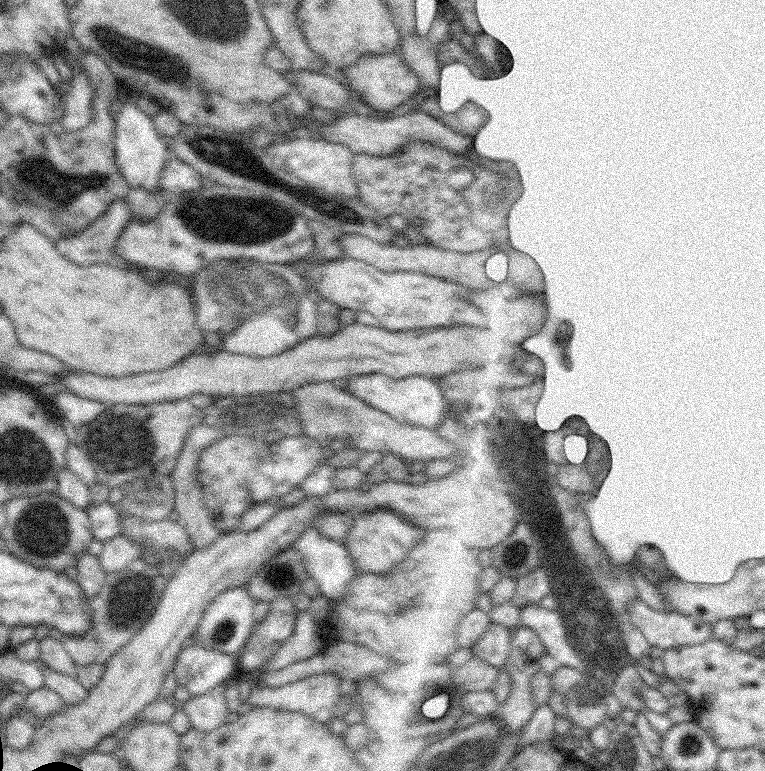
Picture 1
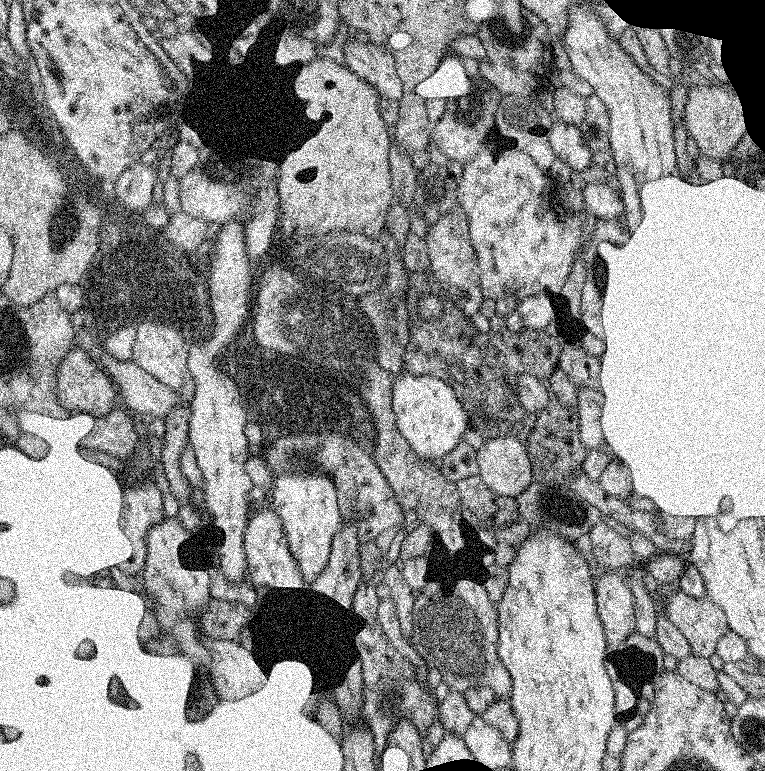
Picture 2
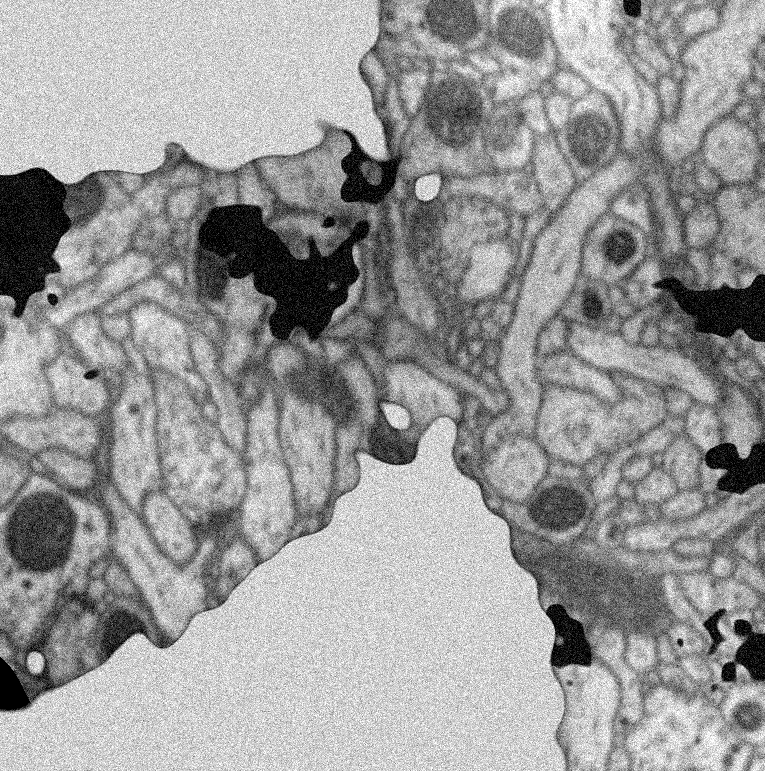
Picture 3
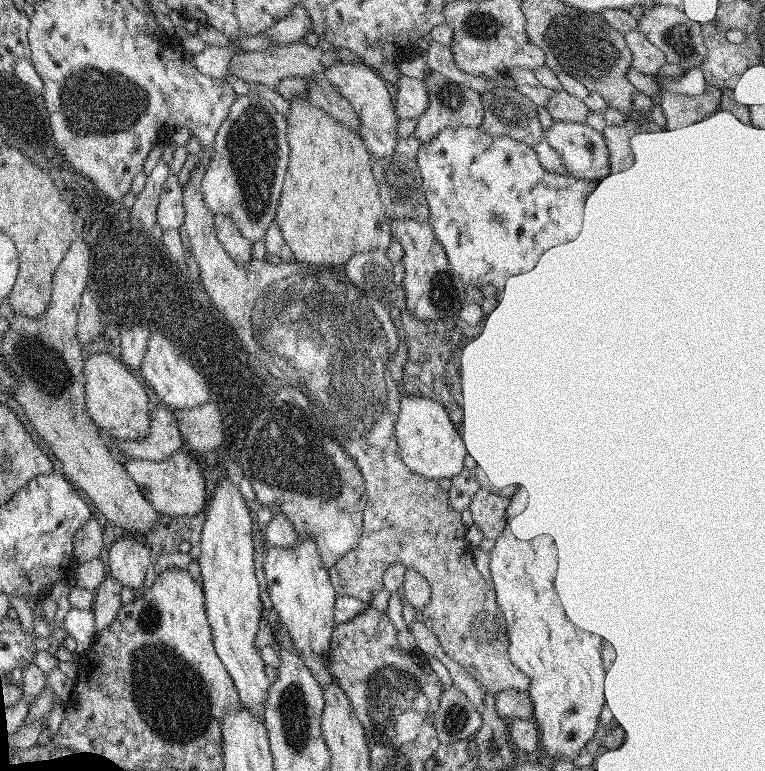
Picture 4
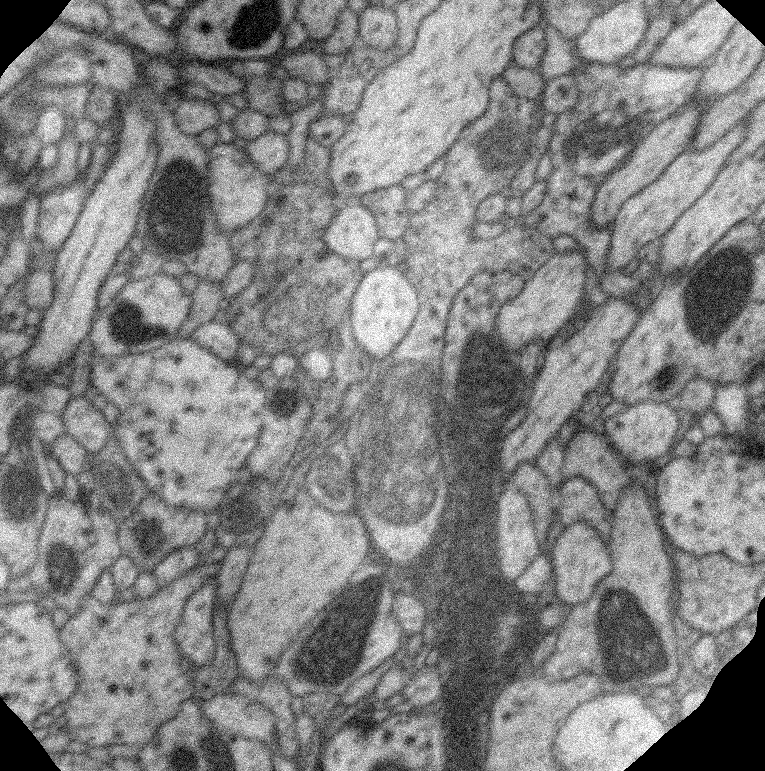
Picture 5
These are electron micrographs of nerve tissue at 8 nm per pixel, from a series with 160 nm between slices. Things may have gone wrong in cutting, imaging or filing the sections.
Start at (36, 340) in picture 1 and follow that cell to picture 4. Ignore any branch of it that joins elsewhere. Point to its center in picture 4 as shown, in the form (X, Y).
(329, 209)

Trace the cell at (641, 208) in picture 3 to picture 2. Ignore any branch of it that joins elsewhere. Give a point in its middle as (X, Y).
(602, 202)

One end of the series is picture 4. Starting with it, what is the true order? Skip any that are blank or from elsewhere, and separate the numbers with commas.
4, 5, 2, 3, 1

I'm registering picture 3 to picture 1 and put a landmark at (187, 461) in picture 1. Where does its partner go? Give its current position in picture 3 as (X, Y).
(471, 186)

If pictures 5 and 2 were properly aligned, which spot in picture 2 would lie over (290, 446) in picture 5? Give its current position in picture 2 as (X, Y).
(430, 260)

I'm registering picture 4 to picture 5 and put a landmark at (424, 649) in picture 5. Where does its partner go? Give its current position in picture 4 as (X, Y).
(172, 222)

